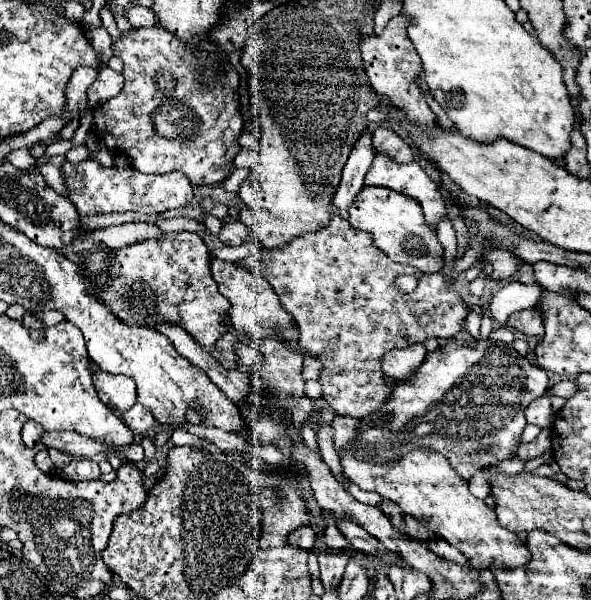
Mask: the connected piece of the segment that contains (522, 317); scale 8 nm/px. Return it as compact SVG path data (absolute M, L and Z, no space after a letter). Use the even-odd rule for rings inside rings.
M539 305L513 313L507 319L507 325L511 325L515 331L519 331L519 333L523 333L527 337L535 337L537 341L541 341L541 337L545 333L543 331L543 317L541 317Z

